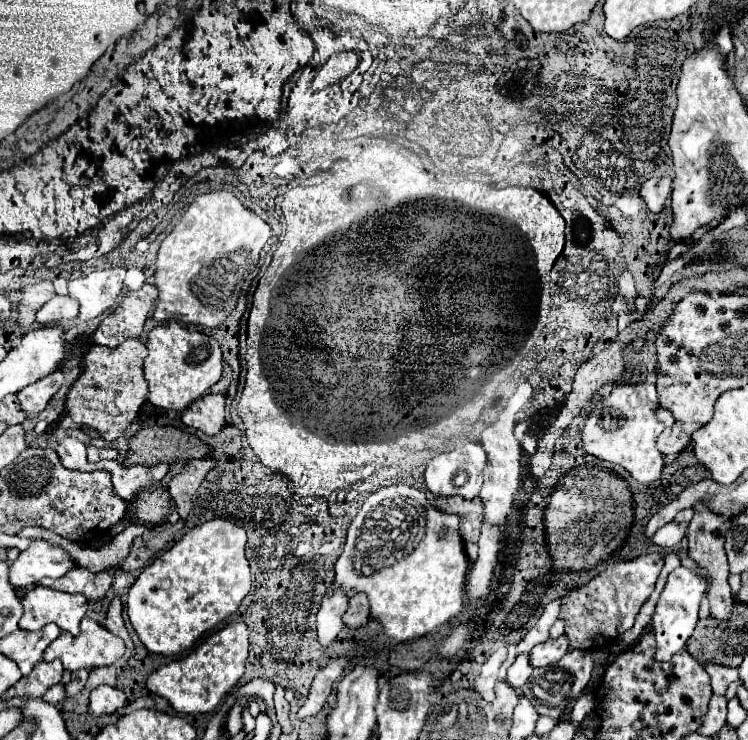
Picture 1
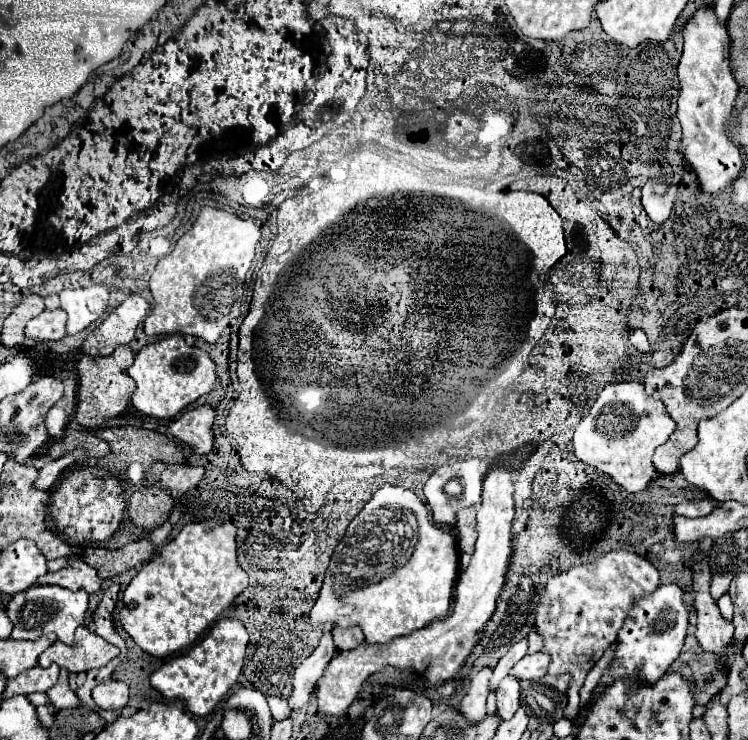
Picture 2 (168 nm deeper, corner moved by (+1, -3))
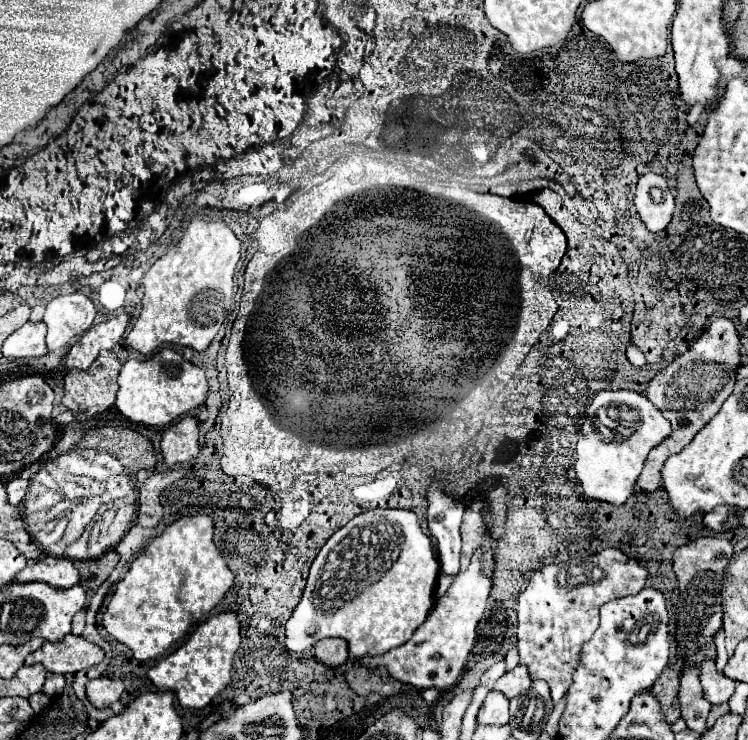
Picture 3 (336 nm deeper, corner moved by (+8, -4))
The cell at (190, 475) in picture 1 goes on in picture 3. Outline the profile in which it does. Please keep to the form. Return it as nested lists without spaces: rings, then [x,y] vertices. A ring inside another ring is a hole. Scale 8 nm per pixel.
[[[166,472],[152,474],[140,488],[140,514],[138,524],[144,528],[156,528],[164,520],[164,504],[160,496],[166,488],[178,484],[178,480],[186,478],[184,472]]]

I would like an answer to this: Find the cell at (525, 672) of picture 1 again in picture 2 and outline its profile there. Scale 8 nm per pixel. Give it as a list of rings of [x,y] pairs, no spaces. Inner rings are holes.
[[[505,677],[495,693],[497,693],[497,715],[501,717],[501,721],[511,719],[511,715],[515,715],[515,711],[519,709],[519,681]]]

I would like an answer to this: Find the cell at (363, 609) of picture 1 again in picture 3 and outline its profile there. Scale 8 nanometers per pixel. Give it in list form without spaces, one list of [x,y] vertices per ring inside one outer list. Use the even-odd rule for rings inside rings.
[[[324,638],[314,644],[314,656],[326,666],[340,666],[348,656],[348,642],[340,638]]]

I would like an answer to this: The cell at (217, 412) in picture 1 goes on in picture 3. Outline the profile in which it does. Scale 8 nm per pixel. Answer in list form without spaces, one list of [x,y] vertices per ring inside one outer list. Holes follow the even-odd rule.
[[[184,416],[182,420],[168,426],[162,434],[160,450],[166,464],[180,464],[188,462],[198,456],[200,442],[198,442],[198,418]]]

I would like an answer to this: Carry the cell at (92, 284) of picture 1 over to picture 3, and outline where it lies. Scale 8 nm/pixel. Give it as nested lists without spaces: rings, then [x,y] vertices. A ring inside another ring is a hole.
[[[80,292],[56,296],[52,302],[48,302],[42,318],[48,326],[48,350],[64,348],[76,336],[82,336],[92,326],[96,312],[96,304]]]

